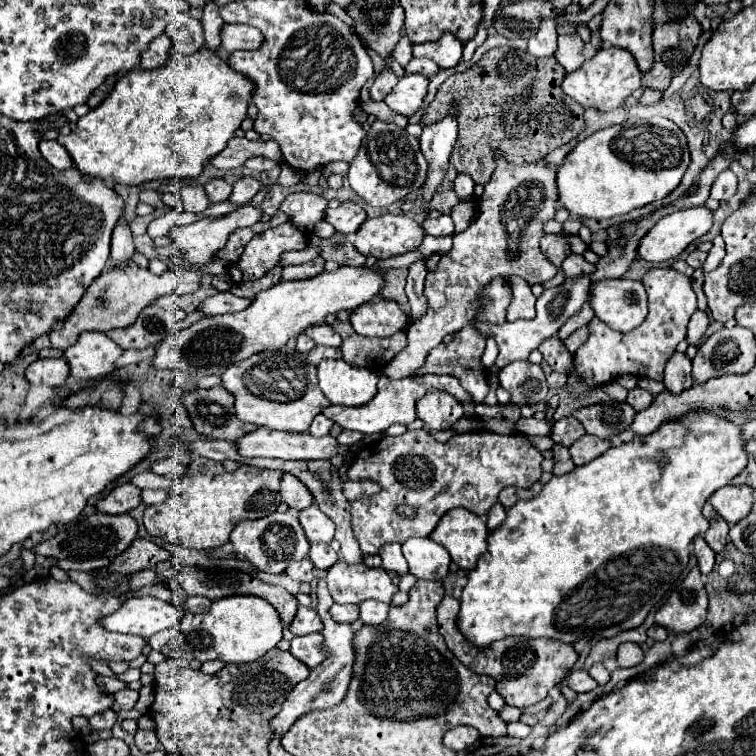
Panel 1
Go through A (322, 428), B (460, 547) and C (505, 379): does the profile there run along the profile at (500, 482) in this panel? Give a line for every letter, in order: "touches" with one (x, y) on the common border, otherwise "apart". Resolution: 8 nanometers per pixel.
A: apart
B: touches (454, 508)
C: apart

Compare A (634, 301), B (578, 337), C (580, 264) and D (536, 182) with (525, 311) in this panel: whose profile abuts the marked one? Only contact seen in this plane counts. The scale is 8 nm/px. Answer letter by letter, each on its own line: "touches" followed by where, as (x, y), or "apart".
A: apart
B: apart
C: apart
D: touches (521, 276)

